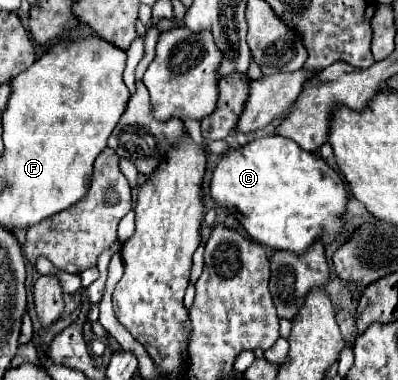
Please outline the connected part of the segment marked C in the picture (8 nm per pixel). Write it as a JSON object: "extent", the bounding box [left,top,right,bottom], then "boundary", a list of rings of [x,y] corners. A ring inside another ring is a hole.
{"extent":[211,135,347,253],"boundary":[[[279,135],[261,137],[243,147],[231,147],[213,171],[211,197],[217,207],[229,209],[231,205],[237,221],[251,239],[265,247],[285,249],[291,253],[303,253],[309,245],[313,245],[313,241],[321,239],[323,231],[329,231],[329,239],[335,239],[343,227],[341,217],[347,207],[347,189],[339,173],[331,169],[319,155],[307,153],[293,143],[293,139]]]}

